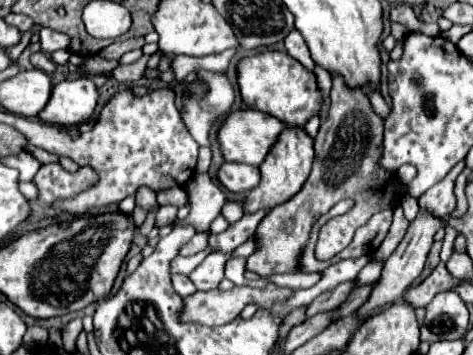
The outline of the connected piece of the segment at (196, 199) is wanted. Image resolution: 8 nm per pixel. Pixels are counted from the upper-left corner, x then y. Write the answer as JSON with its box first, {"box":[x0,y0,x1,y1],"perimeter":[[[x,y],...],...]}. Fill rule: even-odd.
{"box":[172,174,224,236],"perimeter":[[[196,174],[186,190],[190,198],[190,214],[186,220],[176,220],[172,226],[194,224],[196,232],[206,232],[210,236],[210,224],[224,206],[224,192],[208,174]]]}

